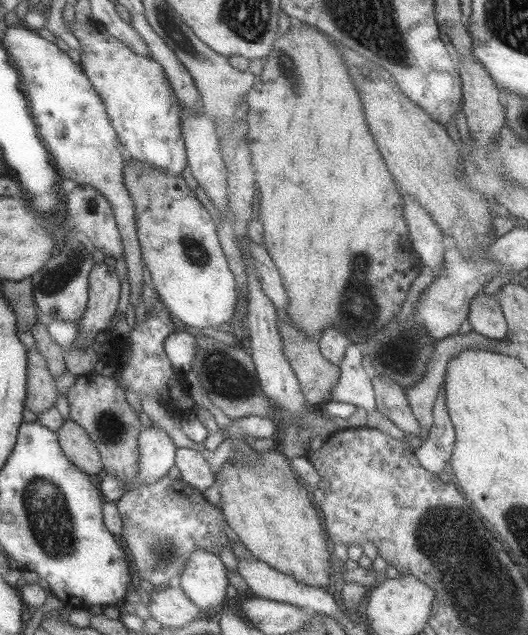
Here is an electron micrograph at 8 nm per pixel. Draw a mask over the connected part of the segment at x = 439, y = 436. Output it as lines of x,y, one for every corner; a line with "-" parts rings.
443,387
439,388
433,408
433,422
426,439
413,452
418,466
429,473
440,474
450,459
455,440
453,423
446,411

